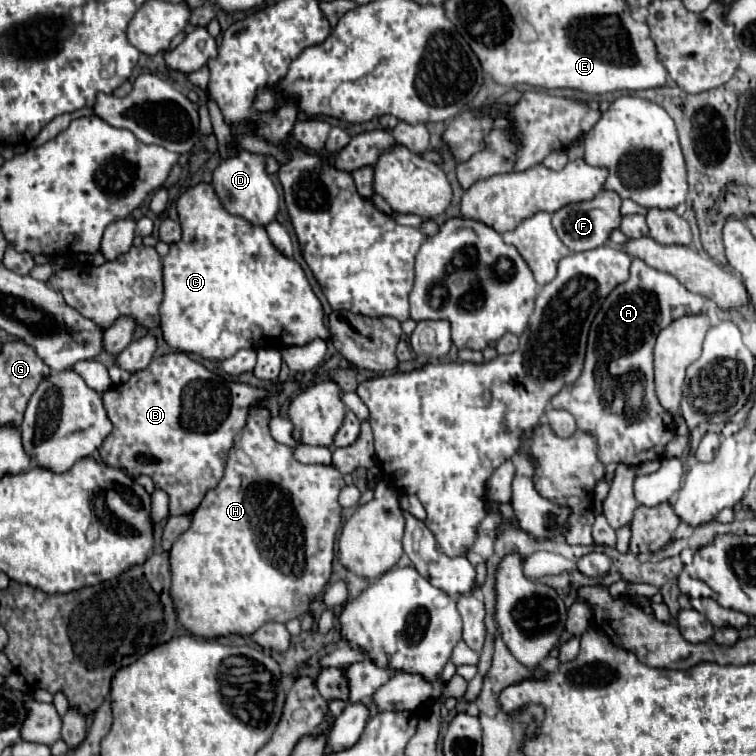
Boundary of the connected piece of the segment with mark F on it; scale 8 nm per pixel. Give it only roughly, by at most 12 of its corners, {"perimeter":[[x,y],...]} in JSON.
{"perimeter":[[621,198],[563,206],[553,214],[561,242],[583,252],[603,246],[621,222]]}

